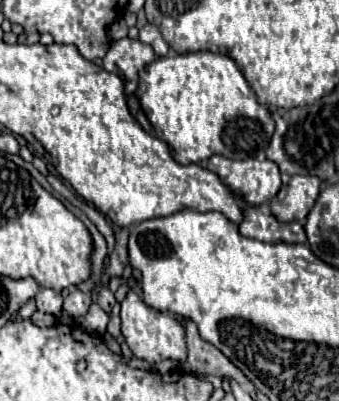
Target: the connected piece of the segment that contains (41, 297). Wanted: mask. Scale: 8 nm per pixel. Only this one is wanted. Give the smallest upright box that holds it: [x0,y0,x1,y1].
[35,288,63,316]

